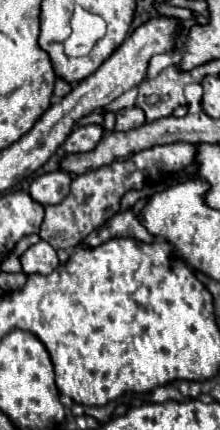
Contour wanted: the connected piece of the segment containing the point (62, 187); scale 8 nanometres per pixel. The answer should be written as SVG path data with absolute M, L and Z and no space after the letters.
M63 170L45 172L31 182L29 194L35 202L43 206L51 206L51 204L59 204L69 194L69 184L71 184L71 176L67 172Z

